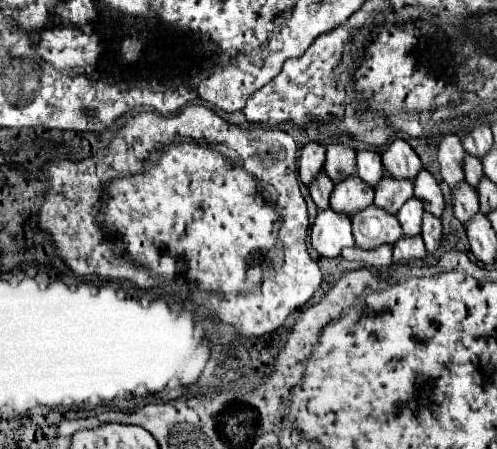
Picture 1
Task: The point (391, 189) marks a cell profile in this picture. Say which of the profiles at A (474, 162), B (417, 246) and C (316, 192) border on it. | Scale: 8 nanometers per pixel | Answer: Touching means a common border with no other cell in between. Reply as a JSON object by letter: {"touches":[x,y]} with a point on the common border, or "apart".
{"A":"apart","B":"apart","C":"apart"}

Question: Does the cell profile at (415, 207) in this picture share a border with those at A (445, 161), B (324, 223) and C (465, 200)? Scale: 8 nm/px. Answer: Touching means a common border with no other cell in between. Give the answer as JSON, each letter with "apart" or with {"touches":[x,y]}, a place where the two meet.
{"A":"apart","B":"apart","C":"apart"}

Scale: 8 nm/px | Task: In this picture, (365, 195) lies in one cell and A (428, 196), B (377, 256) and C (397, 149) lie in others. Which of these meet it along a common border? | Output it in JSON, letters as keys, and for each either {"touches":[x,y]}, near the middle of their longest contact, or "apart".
{"A":"apart","B":"apart","C":"apart"}

